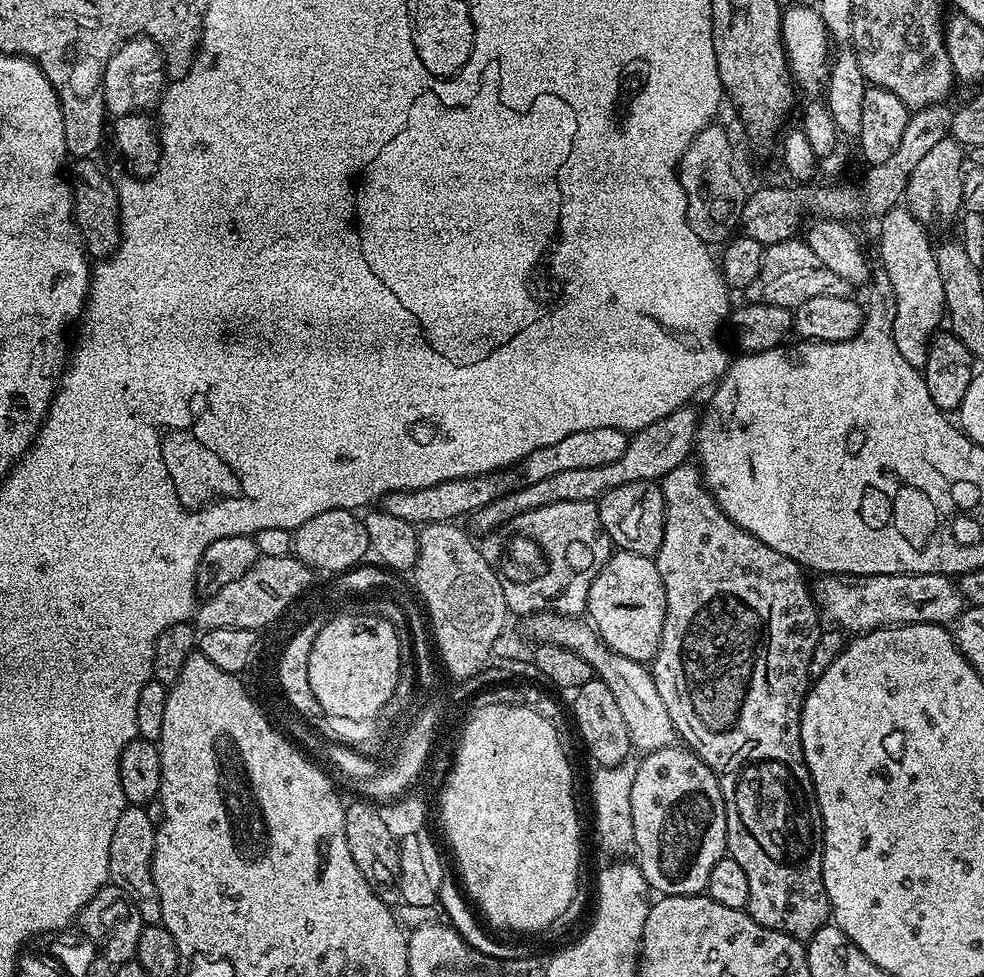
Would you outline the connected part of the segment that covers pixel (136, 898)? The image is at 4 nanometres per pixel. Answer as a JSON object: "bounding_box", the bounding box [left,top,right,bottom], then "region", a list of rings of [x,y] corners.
{"bounding_box":[108,806,162,925],"region":[[[126,806],[122,818],[114,826],[114,838],[110,841],[110,870],[108,879],[113,885],[133,900],[145,925],[160,924],[162,906],[160,895],[152,881],[152,855],[156,841],[156,824],[148,817],[149,809],[144,806]]]}

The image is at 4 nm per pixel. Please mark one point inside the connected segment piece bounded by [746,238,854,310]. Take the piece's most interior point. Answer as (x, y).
(791, 273)

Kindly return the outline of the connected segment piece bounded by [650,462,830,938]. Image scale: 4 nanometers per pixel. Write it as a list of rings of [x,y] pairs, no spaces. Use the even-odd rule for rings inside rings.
[[[688,462],[680,464],[659,481],[659,486],[664,499],[666,522],[662,534],[662,546],[656,552],[654,559],[658,566],[658,574],[662,574],[662,586],[666,590],[666,618],[656,656],[650,661],[654,686],[658,686],[658,694],[666,706],[666,711],[670,713],[670,722],[674,722],[677,737],[701,760],[704,760],[712,772],[719,773],[720,760],[728,760],[728,784],[726,780],[723,785],[724,813],[728,823],[727,855],[736,860],[738,866],[742,866],[742,870],[746,870],[746,878],[750,882],[750,898],[746,909],[748,916],[754,918],[758,926],[785,932],[788,936],[807,938],[830,920],[828,895],[826,886],[822,882],[822,850],[824,849],[822,814],[818,810],[810,770],[804,761],[804,751],[800,741],[800,711],[810,687],[808,675],[810,654],[814,654],[814,642],[818,642],[822,631],[822,625],[820,625],[822,616],[817,609],[816,601],[812,598],[809,581],[807,579],[804,581],[805,569],[790,558],[786,558],[786,554],[778,554],[778,550],[770,550],[766,542],[754,538],[754,534],[742,530],[742,526],[738,526],[730,519],[705,488],[699,467]]]

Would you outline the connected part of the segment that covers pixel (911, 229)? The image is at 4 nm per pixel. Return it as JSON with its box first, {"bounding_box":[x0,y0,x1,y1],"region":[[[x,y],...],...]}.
{"bounding_box":[878,206,945,369],"region":[[[897,206],[879,217],[880,258],[878,264],[894,286],[897,313],[890,323],[890,335],[894,338],[896,352],[910,362],[910,366],[923,369],[928,357],[928,343],[945,323],[944,291],[942,277],[938,274],[938,262],[933,241],[928,241],[923,225],[915,220],[907,207]]]}

